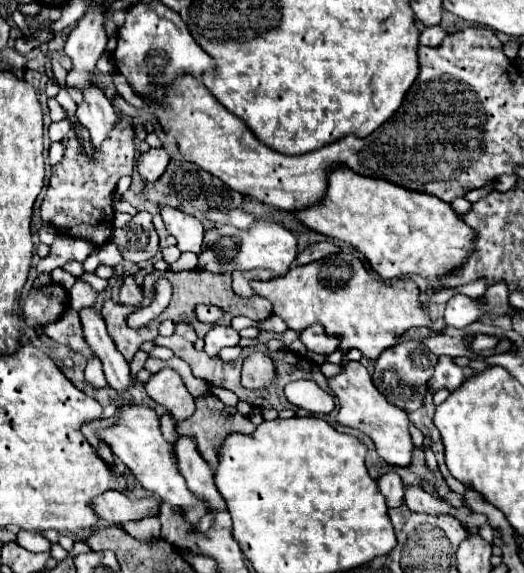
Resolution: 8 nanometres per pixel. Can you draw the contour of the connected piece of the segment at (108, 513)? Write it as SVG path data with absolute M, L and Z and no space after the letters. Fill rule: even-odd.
M110 490L106 494L100 494L94 498L94 506L98 510L98 516L108 522L108 524L124 524L128 520L144 520L148 516L158 516L154 514L158 502L156 498L144 496L140 500L130 500L128 496Z

